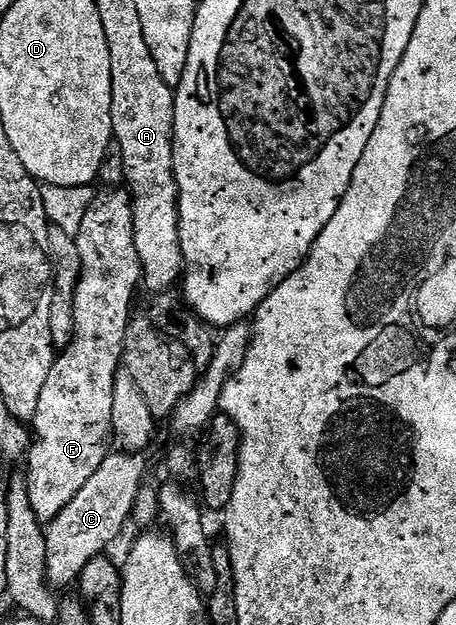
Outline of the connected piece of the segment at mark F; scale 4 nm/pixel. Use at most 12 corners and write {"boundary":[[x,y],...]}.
{"boundary":[[129,190],[80,225],[74,336],[26,459],[48,525],[112,451],[142,262]]}

